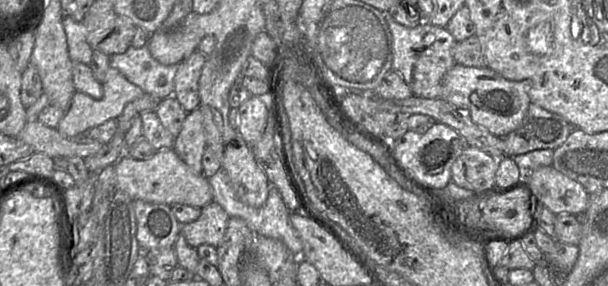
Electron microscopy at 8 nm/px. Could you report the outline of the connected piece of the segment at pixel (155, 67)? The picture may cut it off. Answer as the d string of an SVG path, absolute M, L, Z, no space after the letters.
M130 46L123 54L109 57L110 66L117 68L129 82L140 87L144 93L159 99L174 96L174 78L180 64L160 64L152 57L147 46Z

